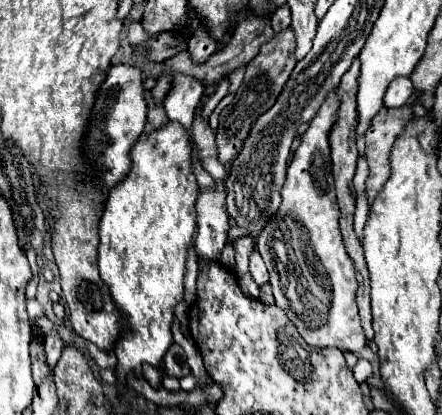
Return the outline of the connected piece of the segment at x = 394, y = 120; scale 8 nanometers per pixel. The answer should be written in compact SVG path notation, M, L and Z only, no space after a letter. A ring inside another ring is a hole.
M382 108L374 120L370 122L370 128L366 130L366 160L370 166L370 174L366 180L368 190L368 202L372 202L380 190L380 186L390 176L388 168L388 154L394 146L398 134L404 130L404 124L412 118L412 108Z

